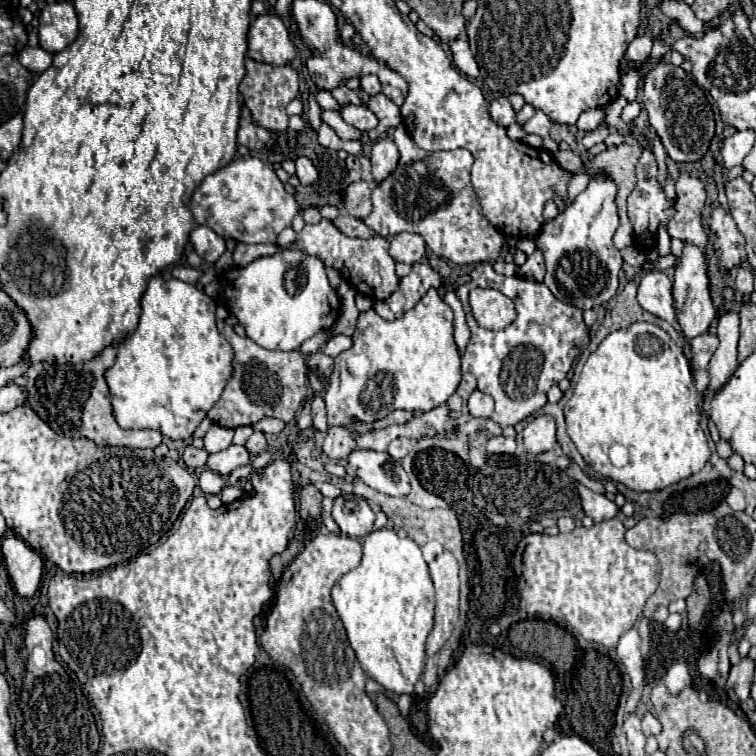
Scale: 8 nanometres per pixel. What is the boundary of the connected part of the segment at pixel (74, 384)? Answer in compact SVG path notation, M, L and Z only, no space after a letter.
M111 342L109 346L105 346L95 358L85 360L81 364L47 364L45 370L37 376L35 384L29 386L27 392L27 402L29 406L39 414L39 418L43 422L47 422L57 434L69 436L69 438L89 438L99 446L129 446L129 448L157 448L163 440L161 432L157 430L123 430L119 428L119 424L113 418L113 410L111 410L111 400L109 400L109 386L103 378L105 370L115 362L115 354L117 354L117 342Z

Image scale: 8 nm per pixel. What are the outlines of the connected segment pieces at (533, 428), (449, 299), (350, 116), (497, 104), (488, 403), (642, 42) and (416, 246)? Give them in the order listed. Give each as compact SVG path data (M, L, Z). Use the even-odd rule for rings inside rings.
M551 416L533 418L521 432L525 450L529 454L541 454L555 446L555 420Z
M451 291L445 294L443 300L451 306L451 310L453 310L453 314L455 314L455 320L453 320L453 326L455 326L455 344L457 344L459 352L463 354L463 352L465 352L465 346L467 346L467 342L469 342L469 328L467 328L467 322L465 322L463 306L461 306L461 302L457 300L457 296L451 294Z
M343 104L343 106L339 106L339 114L343 116L343 120L347 124L353 124L361 132L369 132L377 126L377 116L365 104L361 104L361 106Z
M499 96L491 102L491 118L503 128L515 124L515 110L511 108L511 102L505 96Z
M475 390L467 400L467 408L473 418L489 418L493 412L493 400L489 394Z
M647 26L645 28L645 34L643 36L637 36L629 48L627 48L627 58L631 60L631 66L637 66L637 64L643 64L649 54L651 54L651 46L653 46L653 38L651 38L651 28Z
M401 232L401 234L397 234L397 236L391 238L389 254L397 262L415 264L415 262L419 262L425 256L425 240L419 234Z

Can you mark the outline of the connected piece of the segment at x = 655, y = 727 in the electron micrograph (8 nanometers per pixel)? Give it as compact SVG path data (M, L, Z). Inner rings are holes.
M645 712L645 714L643 714L641 724L643 724L645 736L657 736L657 734L661 732L661 724L659 724L659 720L657 720L651 712Z

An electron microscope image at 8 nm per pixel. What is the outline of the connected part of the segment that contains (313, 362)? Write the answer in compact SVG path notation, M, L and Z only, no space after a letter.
M315 352L309 356L309 384L315 392L323 392L329 384L329 376L333 370L333 358L325 356L323 352Z

